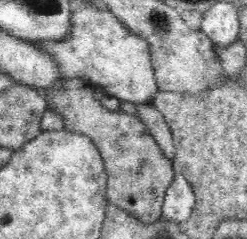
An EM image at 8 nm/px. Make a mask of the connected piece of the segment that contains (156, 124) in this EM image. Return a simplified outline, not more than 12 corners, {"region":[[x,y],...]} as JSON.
{"region":[[136,104],[148,127],[164,156],[175,164],[172,131],[151,104]]}

